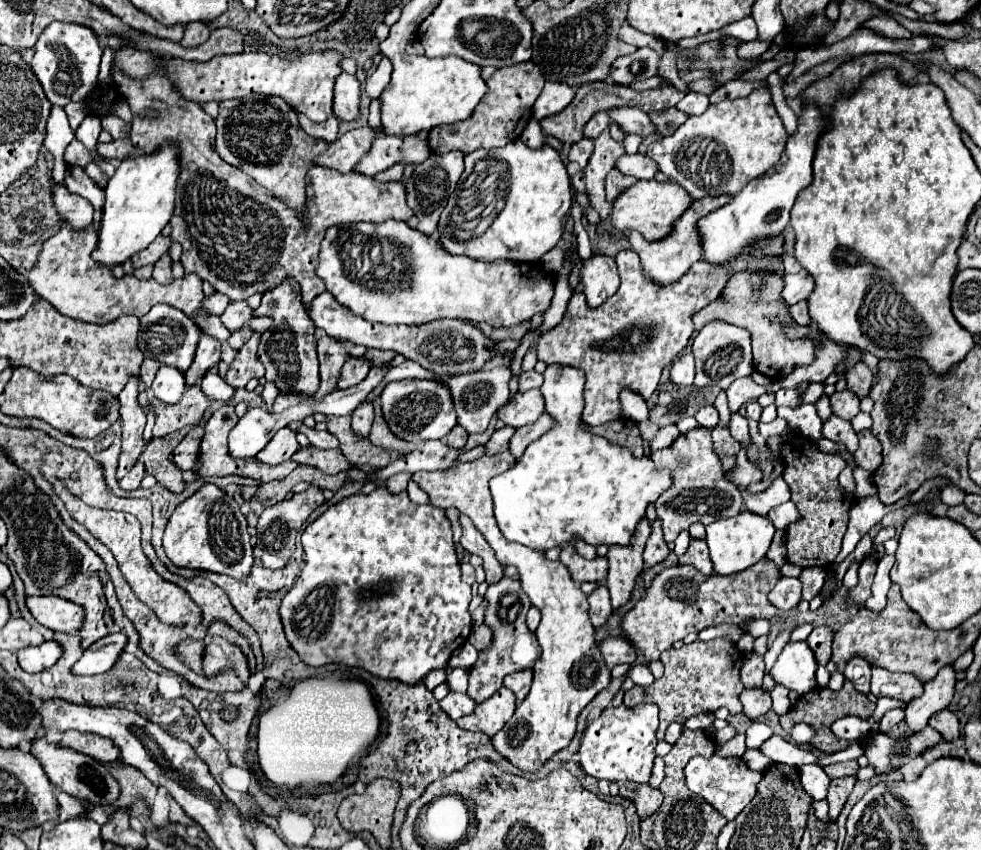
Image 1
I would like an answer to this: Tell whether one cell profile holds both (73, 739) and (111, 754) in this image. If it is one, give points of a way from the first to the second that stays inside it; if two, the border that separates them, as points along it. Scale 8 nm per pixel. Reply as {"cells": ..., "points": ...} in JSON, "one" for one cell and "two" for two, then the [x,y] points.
{"cells":"one","points":[[92,749]]}

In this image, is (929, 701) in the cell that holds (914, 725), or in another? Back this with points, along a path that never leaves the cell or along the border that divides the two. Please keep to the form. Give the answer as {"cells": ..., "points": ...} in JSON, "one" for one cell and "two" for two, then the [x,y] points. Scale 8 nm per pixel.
{"cells":"one","points":[[922,713]]}

